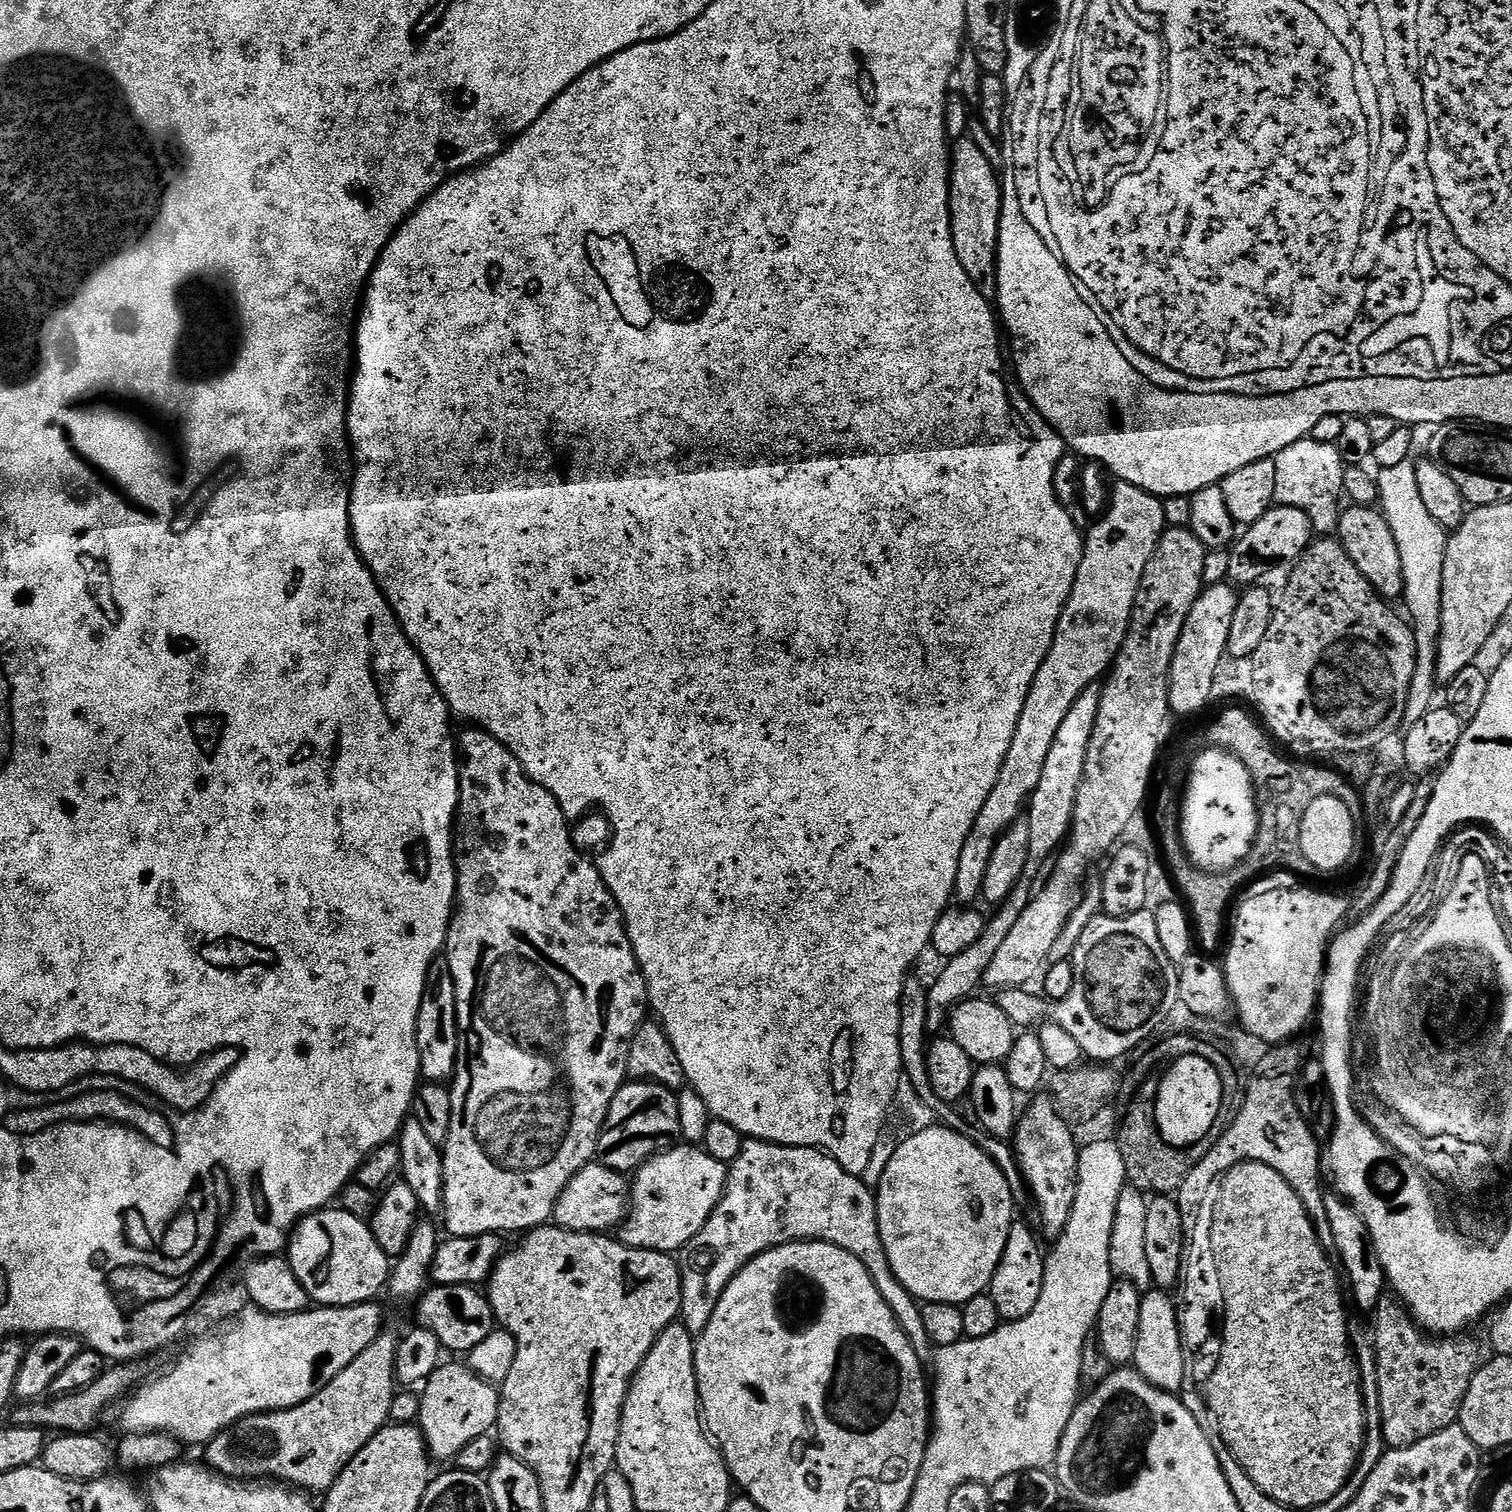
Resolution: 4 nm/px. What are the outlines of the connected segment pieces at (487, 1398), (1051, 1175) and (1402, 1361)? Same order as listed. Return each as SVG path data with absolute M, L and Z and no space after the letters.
M463 1363L447 1364L436 1369L419 1393L418 1427L424 1434L429 1457L436 1462L455 1461L456 1455L470 1446L470 1442L489 1435L500 1416L500 1388L497 1385L484 1380Z
M1051 1099L1036 1100L1028 1109L1019 1113L1014 1133L1014 1151L1020 1173L1028 1185L1031 1199L1036 1199L1036 1208L1040 1211L1040 1228L1043 1239L1049 1242L1059 1240L1070 1222L1070 1214L1076 1201L1078 1182L1078 1162L1080 1148L1072 1137L1073 1125L1067 1124L1058 1114Z
M1382 1299L1374 1311L1381 1426L1384 1443L1388 1448L1405 1448L1459 1421L1466 1390L1470 1390L1472 1376L1480 1367L1482 1357L1479 1342L1471 1340L1468 1334L1448 1334L1437 1338L1421 1329L1399 1299L1391 1299Z

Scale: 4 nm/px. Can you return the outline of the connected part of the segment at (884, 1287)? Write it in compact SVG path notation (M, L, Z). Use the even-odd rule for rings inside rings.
M751 1138L745 1139L738 1158L729 1167L724 1193L718 1206L710 1214L706 1226L702 1226L702 1230L698 1230L692 1241L678 1253L682 1278L682 1306L679 1319L685 1330L698 1338L706 1330L714 1314L714 1306L718 1306L718 1298L722 1298L728 1283L751 1260L758 1258L758 1254L783 1244L792 1244L795 1240L821 1240L854 1254L854 1258L858 1258L858 1262L866 1266L870 1278L874 1278L886 1306L896 1317L907 1347L912 1348L922 1362L933 1359L934 1345L930 1334L926 1334L925 1324L922 1323L921 1305L915 1296L904 1289L902 1282L898 1282L890 1266L890 1258L886 1258L886 1250L882 1246L878 1230L876 1197L873 1189L865 1186L861 1177L850 1175L833 1156L821 1152L818 1148L795 1148Z

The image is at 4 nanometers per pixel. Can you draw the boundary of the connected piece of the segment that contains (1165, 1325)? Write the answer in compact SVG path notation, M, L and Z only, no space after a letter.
M1148 1290L1140 1297L1142 1311L1138 1314L1138 1346L1134 1367L1155 1388L1163 1392L1179 1393L1184 1387L1186 1369L1184 1369L1184 1355L1180 1322L1177 1316L1177 1301L1164 1290Z

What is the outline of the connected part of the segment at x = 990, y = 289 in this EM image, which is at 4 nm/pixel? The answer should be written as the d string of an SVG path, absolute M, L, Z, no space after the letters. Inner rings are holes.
M963 138L951 145L950 171L948 173L948 209L952 215L952 237L954 250L958 254L958 262L962 262L962 270L978 286L978 290L989 302L996 298L996 255L998 254L1000 238L1000 219L1002 218L1002 202L1004 189L1001 177L998 175L997 165L986 158L986 154L971 138Z

